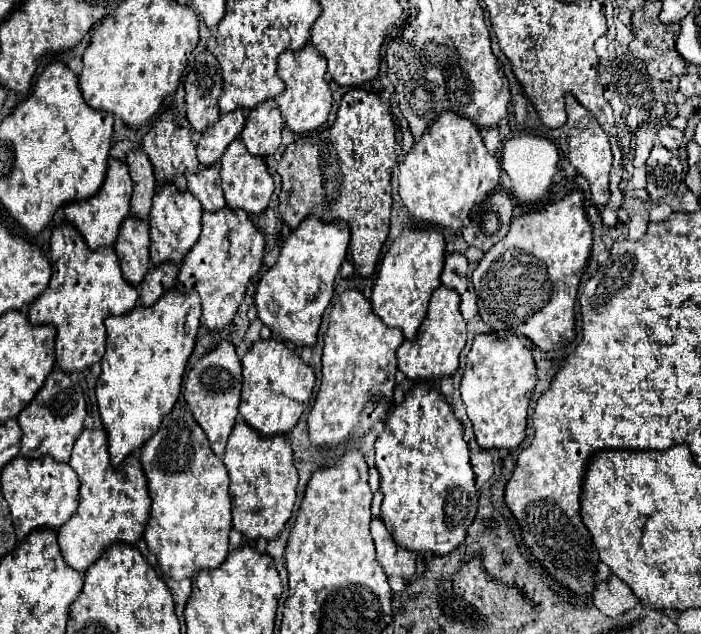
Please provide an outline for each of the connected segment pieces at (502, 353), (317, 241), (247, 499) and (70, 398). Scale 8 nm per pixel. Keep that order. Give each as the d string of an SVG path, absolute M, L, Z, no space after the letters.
M494 332L474 338L468 362L464 366L460 394L466 404L470 422L474 424L476 442L480 448L518 448L526 438L528 404L536 386L536 366L530 348L518 338L498 338Z
M304 220L284 242L276 264L262 274L256 286L258 318L294 348L310 348L316 344L316 334L322 314L328 308L334 292L334 278L346 258L350 244L348 224L320 224L320 220Z
M238 416L224 452L224 466L230 474L232 524L248 540L274 540L284 530L296 502L298 474L292 462L292 448L286 436L264 438Z
M54 368L36 398L20 412L18 424L22 428L22 448L20 454L28 460L50 456L58 462L68 462L70 452L74 448L76 438L84 430L84 418L86 418L86 402L78 394L76 384L72 378L62 372L60 368Z

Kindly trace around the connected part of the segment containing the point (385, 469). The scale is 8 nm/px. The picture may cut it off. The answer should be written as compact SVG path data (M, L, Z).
M428 384L414 386L402 406L388 416L384 432L376 440L376 470L380 472L380 490L384 494L380 518L400 548L416 554L430 552L434 556L448 556L464 544L478 510L478 490L470 466L470 448L462 434L462 426L452 416L448 402Z

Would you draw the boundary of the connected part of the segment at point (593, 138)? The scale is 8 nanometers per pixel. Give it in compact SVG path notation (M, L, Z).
M570 94L566 96L566 112L568 112L568 126L570 126L570 156L568 156L570 164L576 168L576 172L580 172L590 182L592 202L594 202L594 206L600 208L610 198L608 174L612 170L612 150L610 150L608 136L598 126L598 122L592 116L588 116L590 112L584 110L580 106L580 102Z

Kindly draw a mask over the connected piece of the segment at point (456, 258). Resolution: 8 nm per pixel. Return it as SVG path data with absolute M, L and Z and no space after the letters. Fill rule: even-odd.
M464 254L446 256L446 264L442 270L442 286L456 290L460 296L468 290L468 260Z

